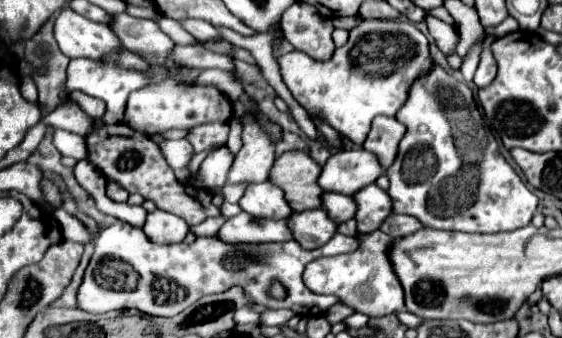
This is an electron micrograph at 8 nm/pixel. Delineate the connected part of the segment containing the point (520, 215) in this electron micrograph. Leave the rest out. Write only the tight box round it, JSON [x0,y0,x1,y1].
[386,62,538,234]

